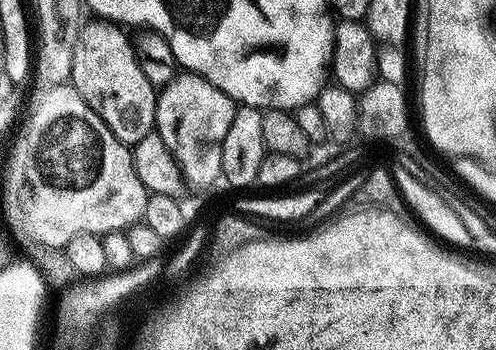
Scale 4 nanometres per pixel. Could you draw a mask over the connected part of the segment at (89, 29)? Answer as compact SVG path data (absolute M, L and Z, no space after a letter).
M92 18L92 21L81 23L80 33L74 42L74 66L72 67L71 87L82 94L82 98L110 126L114 138L118 138L122 143L134 146L146 138L156 126L156 98L158 95L157 85L142 74L142 66L138 66L136 50L130 36L127 36L125 29L121 25L114 24L110 20Z

